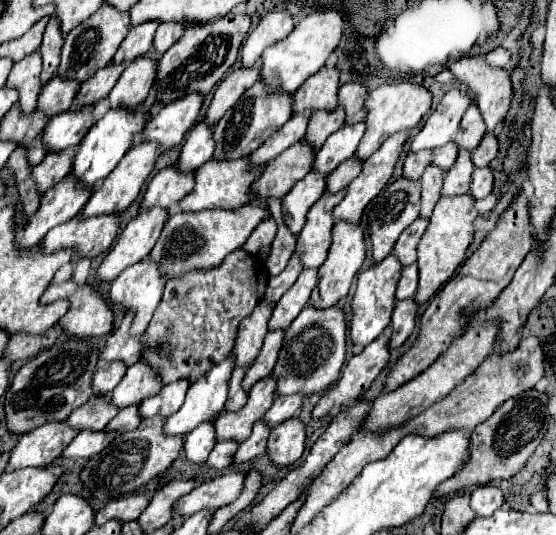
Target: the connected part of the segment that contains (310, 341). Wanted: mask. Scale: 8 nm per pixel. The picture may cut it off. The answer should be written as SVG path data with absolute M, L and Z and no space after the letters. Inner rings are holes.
M305 306L293 324L285 330L283 348L273 368L273 376L277 378L275 396L311 396L331 388L337 382L341 366L345 362L345 334L347 322L345 314L339 308L333 306L327 310L317 310Z

